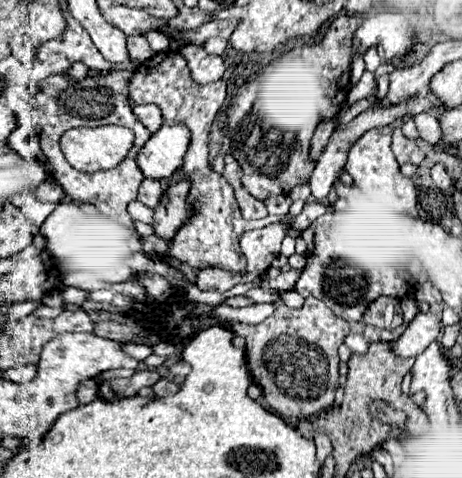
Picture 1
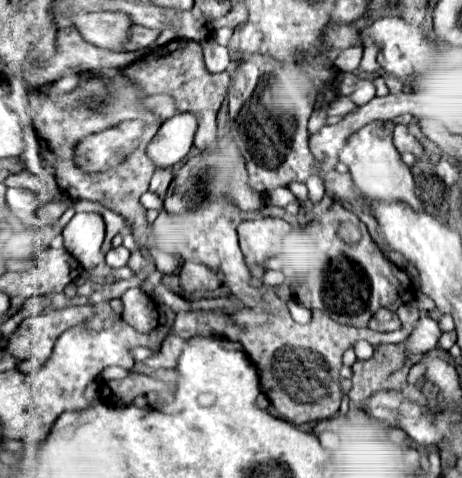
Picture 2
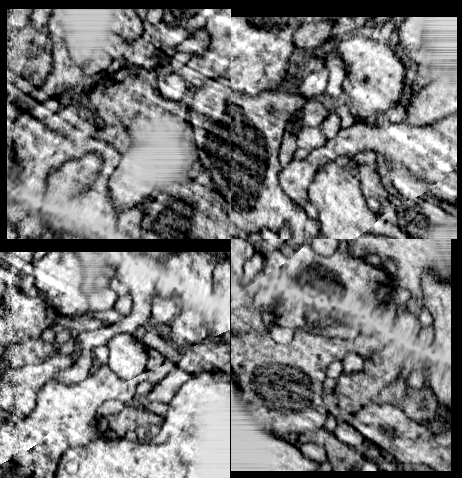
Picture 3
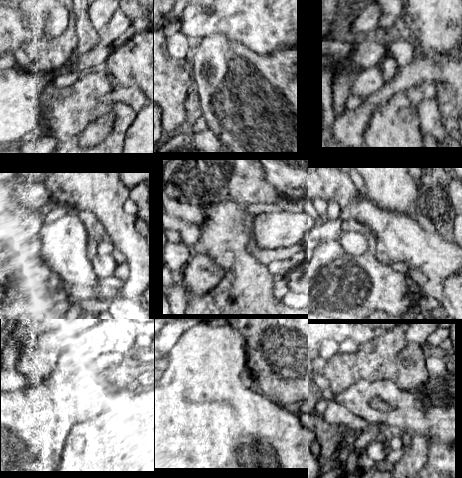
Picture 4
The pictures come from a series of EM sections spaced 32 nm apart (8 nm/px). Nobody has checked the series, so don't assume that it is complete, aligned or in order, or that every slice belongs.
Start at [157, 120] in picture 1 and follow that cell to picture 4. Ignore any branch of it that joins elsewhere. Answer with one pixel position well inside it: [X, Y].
[130, 95]

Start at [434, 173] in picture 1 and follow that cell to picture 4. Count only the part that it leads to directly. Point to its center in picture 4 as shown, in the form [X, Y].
[459, 197]

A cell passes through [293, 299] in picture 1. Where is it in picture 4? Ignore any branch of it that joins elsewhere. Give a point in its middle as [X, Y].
[299, 301]

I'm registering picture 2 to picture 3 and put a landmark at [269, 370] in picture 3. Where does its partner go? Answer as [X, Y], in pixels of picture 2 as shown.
[290, 354]

